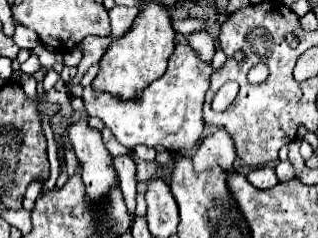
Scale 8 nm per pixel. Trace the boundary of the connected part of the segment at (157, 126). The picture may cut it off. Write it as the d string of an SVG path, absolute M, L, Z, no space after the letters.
M177 35L175 51L169 59L169 67L165 75L157 81L153 81L149 87L145 87L143 95L133 101L121 101L113 99L111 95L95 95L91 86L83 87L83 103L89 113L89 117L99 117L105 127L109 127L115 135L115 139L133 149L135 145L163 145L169 151L191 151L199 143L199 137L203 133L203 97L209 89L209 77L213 73L211 63L199 61L193 57L193 51L185 47L185 37Z

